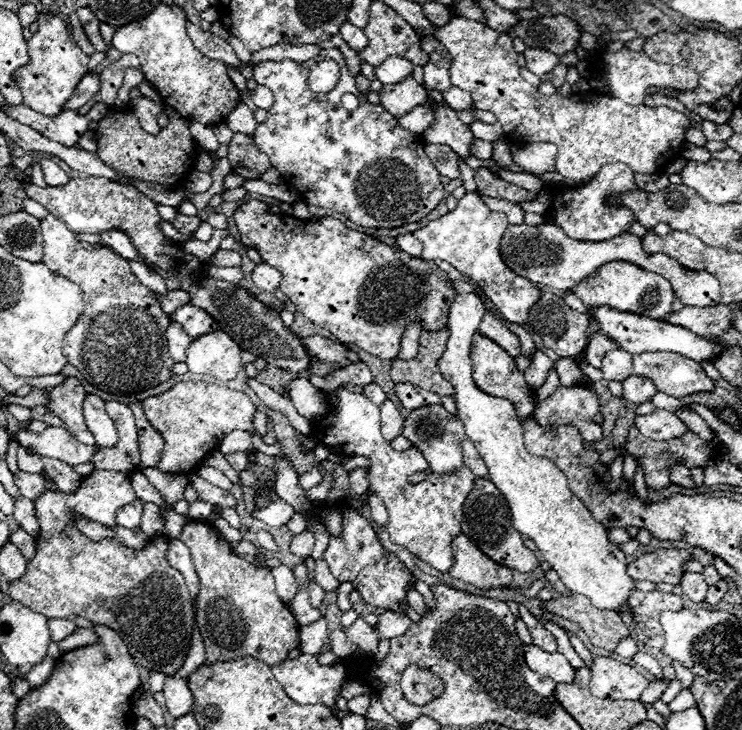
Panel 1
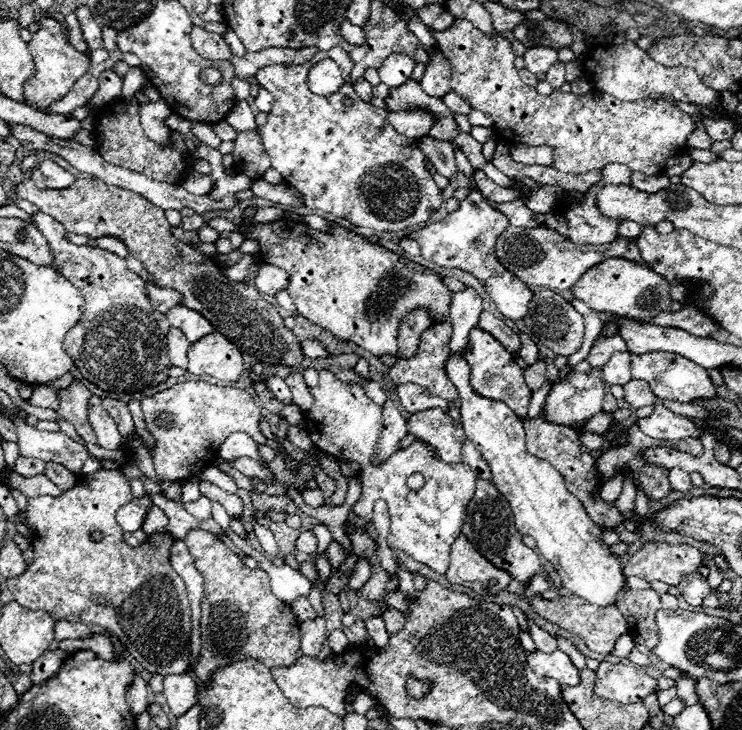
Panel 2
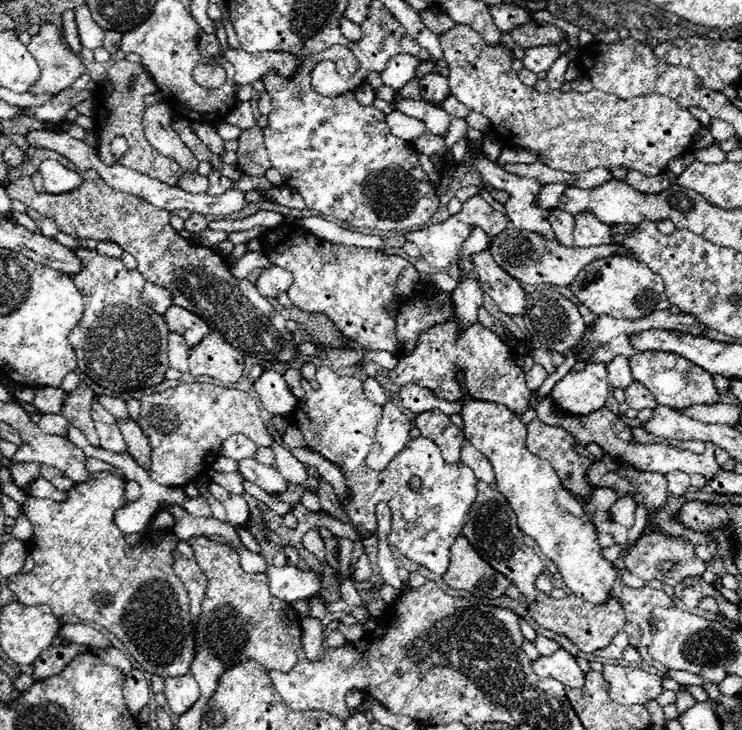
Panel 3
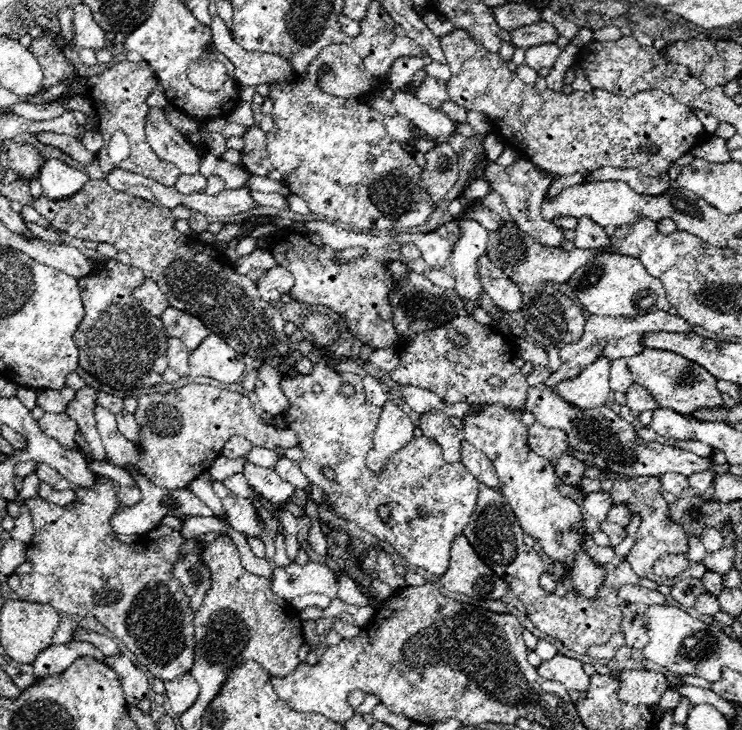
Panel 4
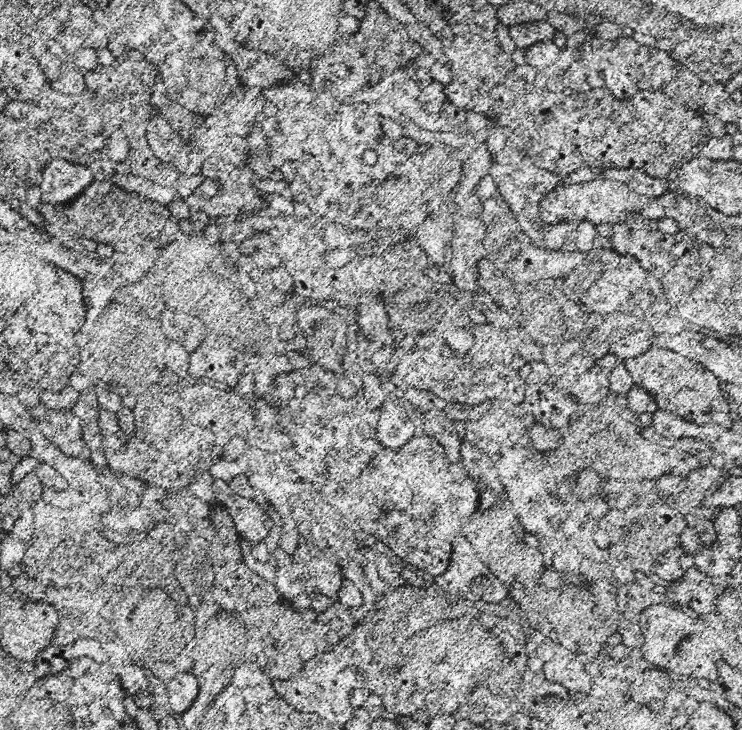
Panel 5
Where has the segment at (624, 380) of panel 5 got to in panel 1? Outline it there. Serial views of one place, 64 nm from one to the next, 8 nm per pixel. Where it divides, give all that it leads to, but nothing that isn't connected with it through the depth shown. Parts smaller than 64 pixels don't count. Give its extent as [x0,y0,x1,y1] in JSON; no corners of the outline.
[602,350,632,382]

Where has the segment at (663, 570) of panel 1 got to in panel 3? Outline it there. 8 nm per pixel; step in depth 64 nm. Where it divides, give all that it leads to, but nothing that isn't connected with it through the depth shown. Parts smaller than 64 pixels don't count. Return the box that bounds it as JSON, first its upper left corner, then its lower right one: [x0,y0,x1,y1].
[624,532,706,586]

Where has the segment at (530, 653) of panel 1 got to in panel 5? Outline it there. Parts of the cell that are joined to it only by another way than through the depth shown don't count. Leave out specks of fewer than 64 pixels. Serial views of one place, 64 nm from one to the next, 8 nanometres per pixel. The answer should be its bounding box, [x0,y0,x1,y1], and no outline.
[544,656,592,694]

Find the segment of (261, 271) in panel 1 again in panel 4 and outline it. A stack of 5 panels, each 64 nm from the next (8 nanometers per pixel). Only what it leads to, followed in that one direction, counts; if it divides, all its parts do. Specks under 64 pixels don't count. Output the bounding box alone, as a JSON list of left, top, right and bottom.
[256,266,294,302]

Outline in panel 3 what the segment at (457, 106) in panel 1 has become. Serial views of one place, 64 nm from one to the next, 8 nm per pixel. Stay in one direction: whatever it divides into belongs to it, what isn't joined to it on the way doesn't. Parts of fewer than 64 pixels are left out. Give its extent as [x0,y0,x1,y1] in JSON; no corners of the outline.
[442,96,470,118]

